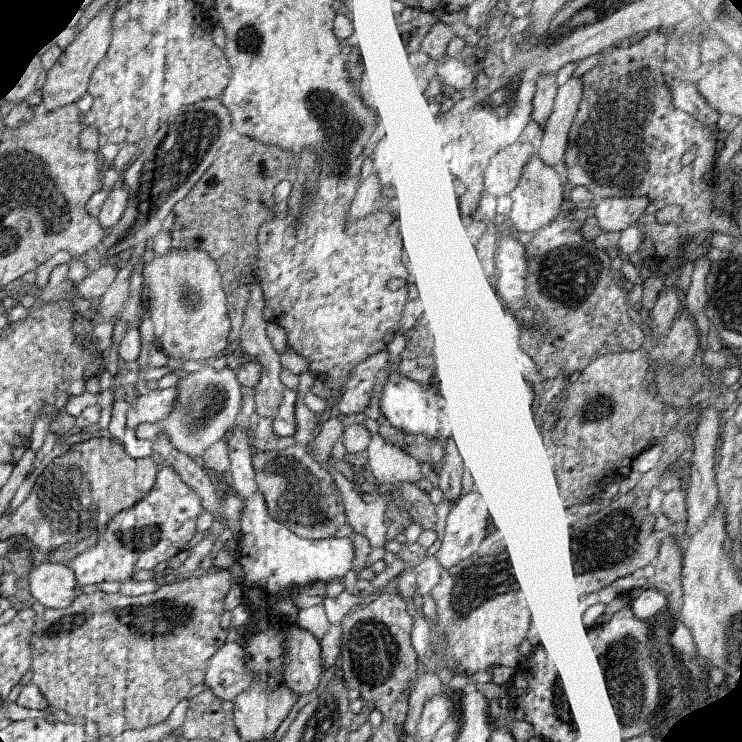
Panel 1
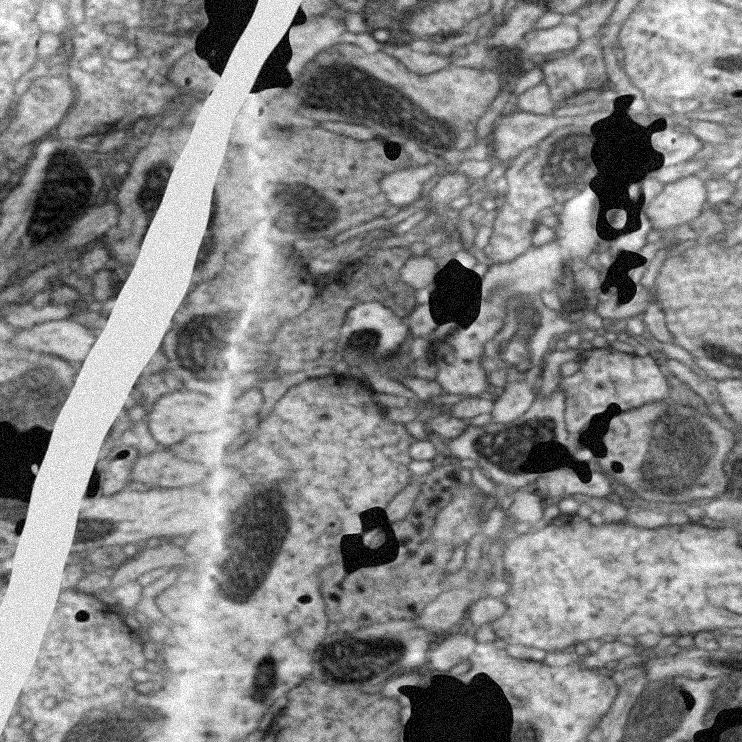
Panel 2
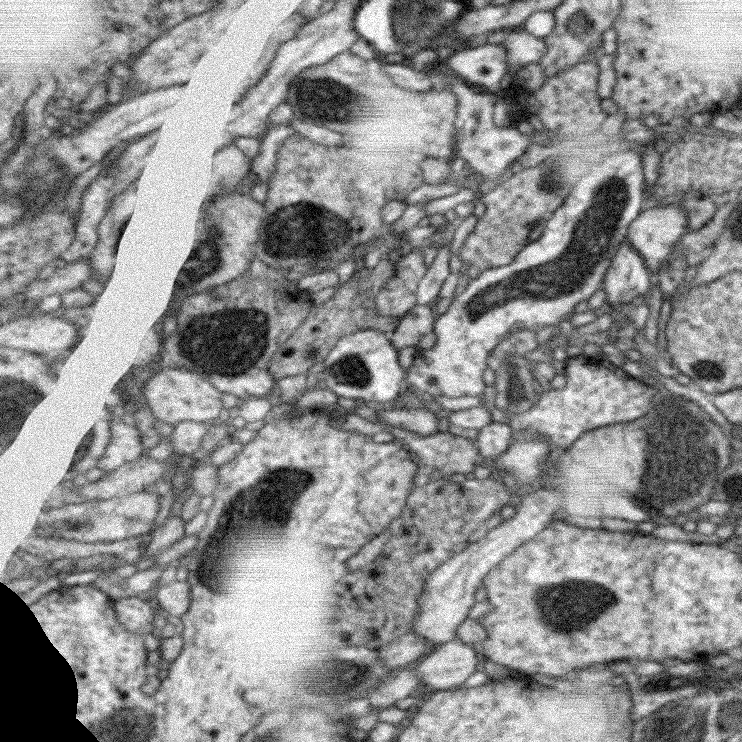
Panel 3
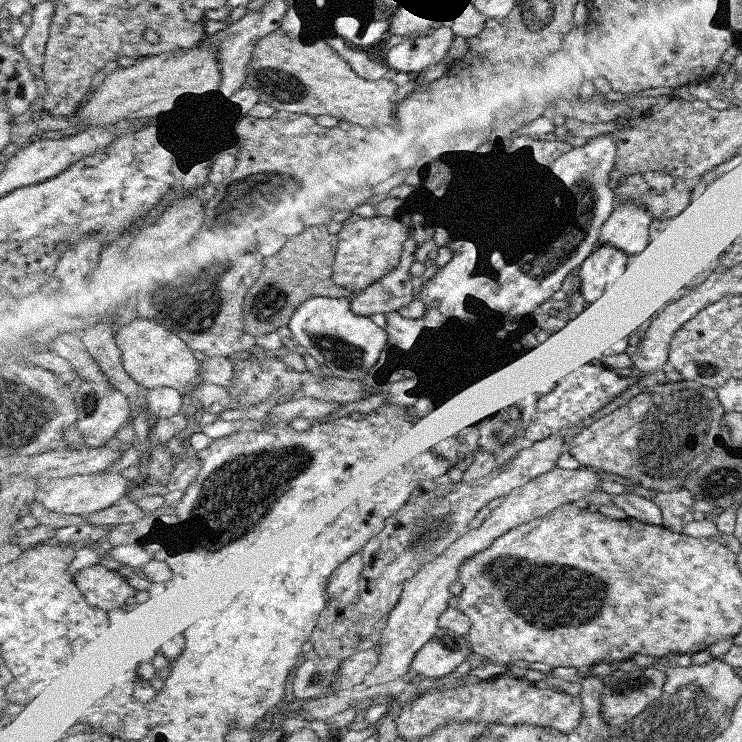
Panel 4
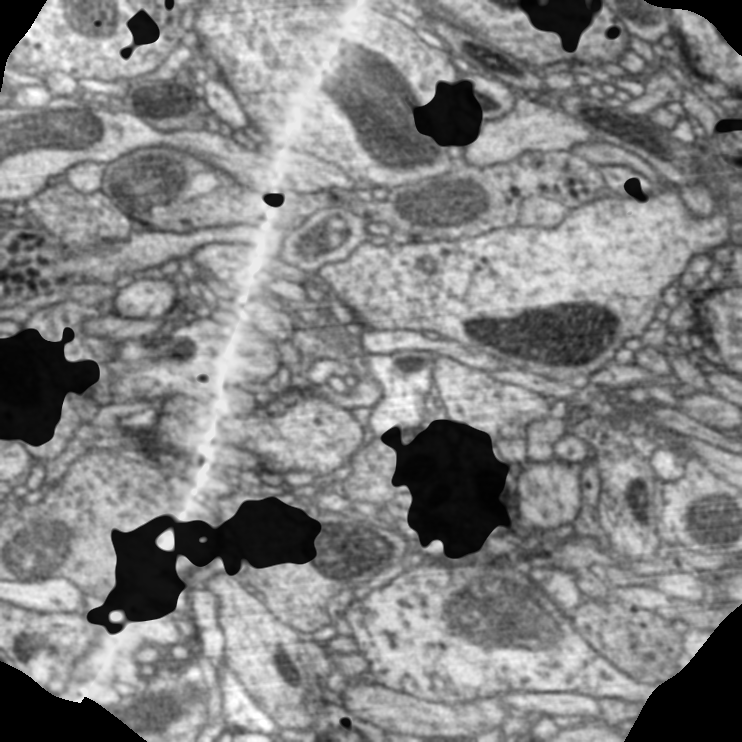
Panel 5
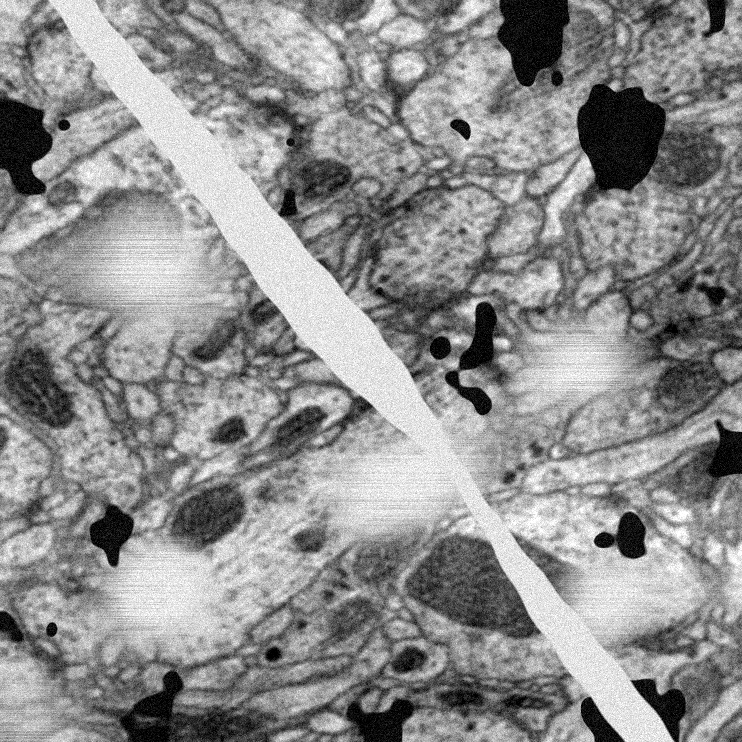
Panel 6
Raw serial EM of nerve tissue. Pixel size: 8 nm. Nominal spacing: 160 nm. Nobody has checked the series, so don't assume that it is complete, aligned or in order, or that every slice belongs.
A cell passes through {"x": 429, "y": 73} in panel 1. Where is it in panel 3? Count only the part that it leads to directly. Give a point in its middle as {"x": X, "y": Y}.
{"x": 178, "y": 599}

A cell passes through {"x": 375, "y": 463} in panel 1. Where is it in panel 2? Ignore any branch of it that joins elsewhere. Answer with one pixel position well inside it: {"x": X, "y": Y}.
{"x": 421, "y": 272}

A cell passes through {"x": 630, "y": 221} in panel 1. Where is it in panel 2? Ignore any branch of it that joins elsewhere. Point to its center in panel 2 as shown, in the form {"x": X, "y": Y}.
{"x": 72, "y": 341}

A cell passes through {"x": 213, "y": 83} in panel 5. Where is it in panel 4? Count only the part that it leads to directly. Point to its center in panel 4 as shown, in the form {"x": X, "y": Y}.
{"x": 644, "y": 511}

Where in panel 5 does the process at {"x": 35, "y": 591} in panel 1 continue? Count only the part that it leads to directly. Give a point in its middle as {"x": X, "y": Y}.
{"x": 87, "y": 177}

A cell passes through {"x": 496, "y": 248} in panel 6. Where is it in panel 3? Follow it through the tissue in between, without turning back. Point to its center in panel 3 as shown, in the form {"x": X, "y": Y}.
{"x": 513, "y": 209}

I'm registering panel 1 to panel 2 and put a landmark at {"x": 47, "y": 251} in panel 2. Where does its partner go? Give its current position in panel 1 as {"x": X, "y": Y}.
{"x": 709, "y": 248}

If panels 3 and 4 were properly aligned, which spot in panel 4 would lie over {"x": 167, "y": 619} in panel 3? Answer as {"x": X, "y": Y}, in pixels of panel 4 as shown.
{"x": 141, "y": 586}

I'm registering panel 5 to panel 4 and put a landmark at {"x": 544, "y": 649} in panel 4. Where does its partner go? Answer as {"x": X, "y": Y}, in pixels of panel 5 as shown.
{"x": 397, "y": 42}

